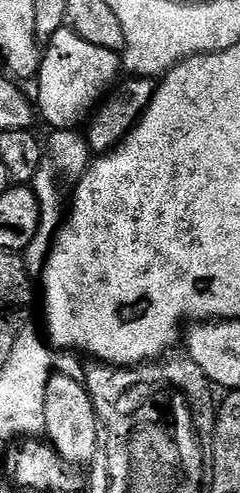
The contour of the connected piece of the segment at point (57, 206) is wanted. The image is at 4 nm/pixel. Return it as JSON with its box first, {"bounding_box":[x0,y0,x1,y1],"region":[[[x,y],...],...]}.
{"bounding_box":[24,130,92,274],"region":[[[54,130],[49,133],[50,144],[45,145],[44,156],[40,162],[40,170],[36,178],[32,181],[32,187],[37,194],[40,202],[40,226],[36,230],[36,238],[27,246],[24,259],[26,262],[26,271],[30,274],[41,273],[46,260],[50,256],[50,247],[54,244],[54,237],[64,219],[64,200],[62,204],[62,191],[66,184],[73,186],[77,184],[78,179],[85,174],[87,168],[92,163],[92,153],[90,145],[86,142],[86,137],[78,130]]]}

